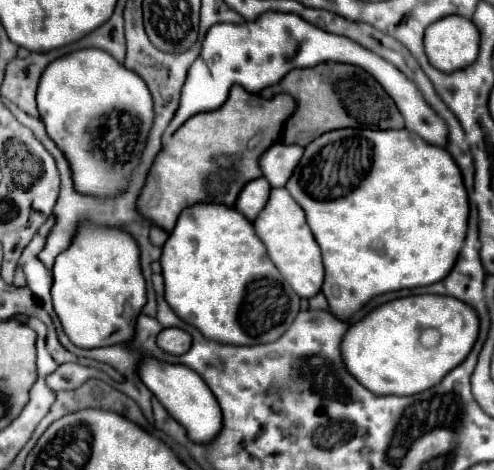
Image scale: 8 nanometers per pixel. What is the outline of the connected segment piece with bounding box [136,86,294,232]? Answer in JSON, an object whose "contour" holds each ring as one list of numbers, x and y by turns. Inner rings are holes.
{"contour":[[232,86,224,106,184,122,158,152,136,200,136,210,164,232,172,232,180,212,194,204,234,206,244,184,262,176,258,156,278,142,282,126,292,112,294,100,288,94,264,100,248,94,242,86]]}

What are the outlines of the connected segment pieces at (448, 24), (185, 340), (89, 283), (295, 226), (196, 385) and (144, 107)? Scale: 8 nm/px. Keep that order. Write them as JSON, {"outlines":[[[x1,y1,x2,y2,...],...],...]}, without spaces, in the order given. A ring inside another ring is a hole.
{"outlines":[[[446,16,424,32,424,50,428,60,440,72,454,72,470,66,478,56,478,30,472,20]],[[164,328,164,330,158,334,156,344,158,344,158,348,162,348,164,352,180,356,180,354,184,354,184,352,190,348,192,338,190,338,188,332,180,330,180,328]],[[84,224,70,248,56,258,52,274,52,304,74,346,100,348,130,342,134,336,136,316,146,304,140,250,130,234,116,228]],[[272,188,266,208,256,216,252,224,254,224,256,236,264,242,274,266,280,268,280,274,286,278,292,290,296,290,300,298,316,296,324,282,324,266,320,258,320,248,312,236,312,230,306,224,304,210,294,202,294,198,286,192,286,188]],[[144,358,140,362,138,374,148,390,152,390,152,394,168,410,168,414,184,426,192,442,212,442,212,438,220,434,220,406,208,386,204,386,204,380,194,370,188,370,188,366,180,364,164,364,154,358]],[[84,48,60,56,48,64,48,70,44,70,40,76,36,102,48,136,58,144,72,166,76,190,92,196,114,196,124,190,132,168,140,162,140,152,152,124,152,96,144,80,118,64,108,52,98,48]]]}

